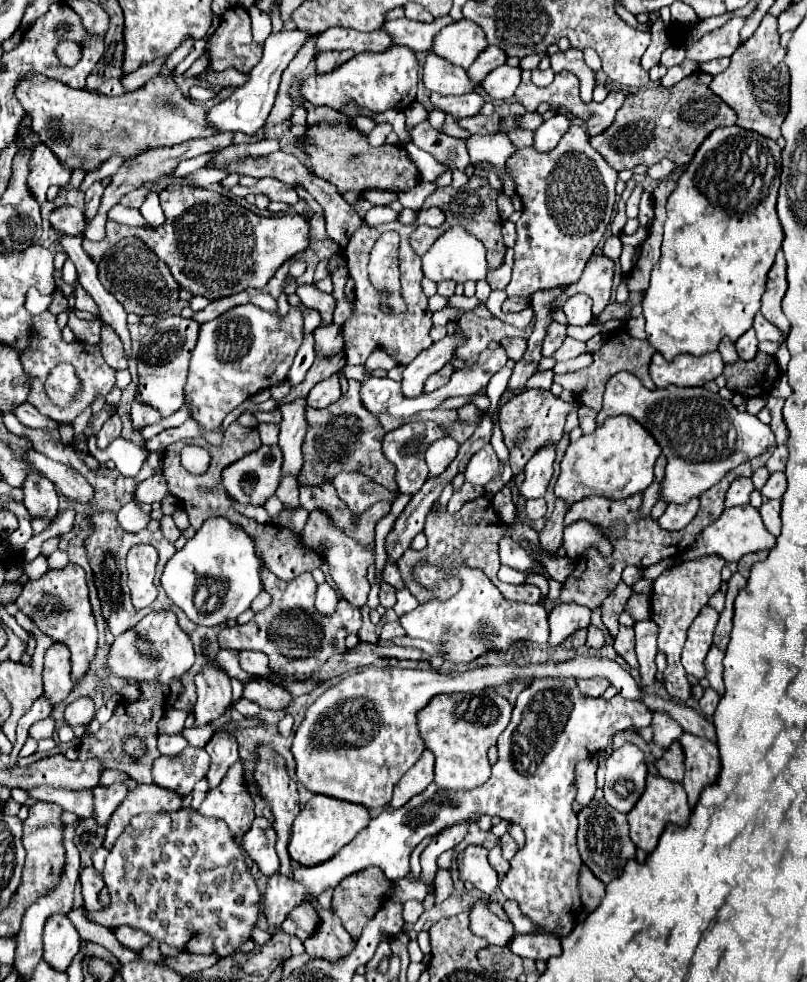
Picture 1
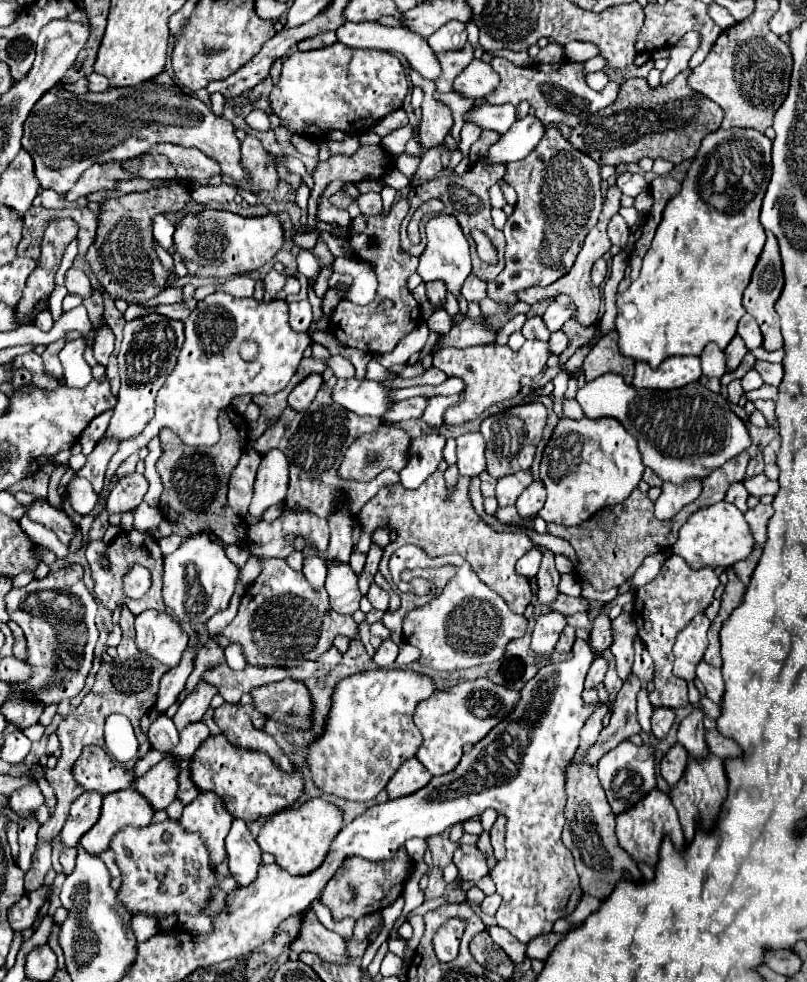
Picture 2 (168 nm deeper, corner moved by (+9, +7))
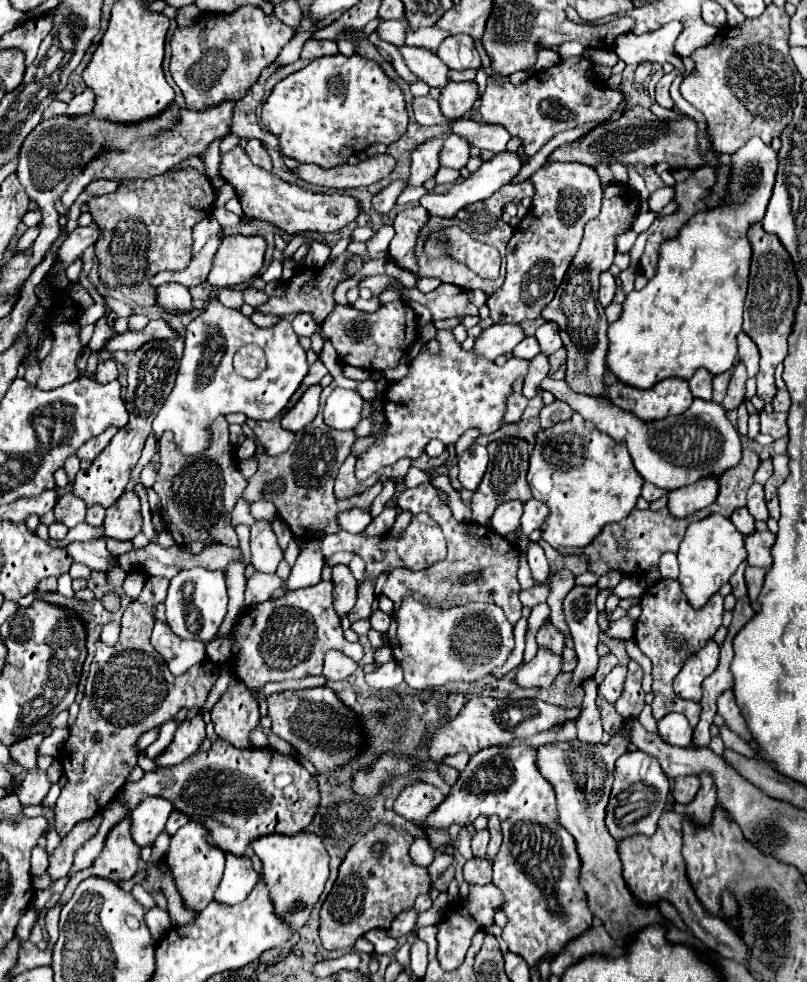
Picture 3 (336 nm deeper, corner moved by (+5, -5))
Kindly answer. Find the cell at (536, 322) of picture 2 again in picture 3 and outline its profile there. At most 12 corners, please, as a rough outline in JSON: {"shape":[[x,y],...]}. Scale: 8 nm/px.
{"shape":[[534,336],[524,340],[512,350],[514,358],[532,360],[538,354]]}

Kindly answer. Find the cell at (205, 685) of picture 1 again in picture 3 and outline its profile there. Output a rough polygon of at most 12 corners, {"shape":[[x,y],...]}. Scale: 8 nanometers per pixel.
{"shape":[[200,714],[178,726],[156,766],[176,766],[198,752],[204,738]]}

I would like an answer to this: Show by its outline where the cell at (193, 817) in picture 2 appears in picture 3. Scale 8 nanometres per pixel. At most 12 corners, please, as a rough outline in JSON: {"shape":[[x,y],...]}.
{"shape":[[188,822],[166,862],[184,908],[200,912],[224,872],[224,852]]}

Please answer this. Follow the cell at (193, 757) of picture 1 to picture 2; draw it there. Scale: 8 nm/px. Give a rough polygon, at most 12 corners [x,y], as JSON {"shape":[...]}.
{"shape":[[168,754],[134,788],[152,808],[166,808],[178,794],[178,756]]}

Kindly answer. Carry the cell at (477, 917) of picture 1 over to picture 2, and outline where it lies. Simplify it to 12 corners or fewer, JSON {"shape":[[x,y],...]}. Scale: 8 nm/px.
{"shape":[[488,926],[492,940],[514,964],[526,958],[526,944],[520,944],[506,928]]}

